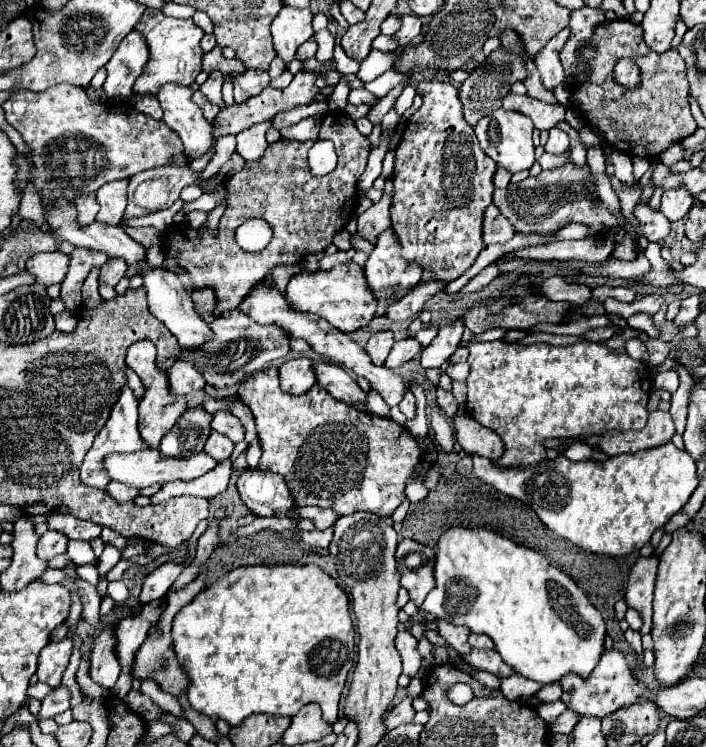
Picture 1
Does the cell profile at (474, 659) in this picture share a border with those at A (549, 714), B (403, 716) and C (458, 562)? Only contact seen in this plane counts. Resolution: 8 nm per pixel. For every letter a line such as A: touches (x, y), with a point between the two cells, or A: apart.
A: apart
B: apart
C: touches (504, 660)

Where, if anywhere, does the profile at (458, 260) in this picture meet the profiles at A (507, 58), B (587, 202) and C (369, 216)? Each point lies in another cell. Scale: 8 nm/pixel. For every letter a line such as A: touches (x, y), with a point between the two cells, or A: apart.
A: touches (462, 111)
B: touches (492, 195)
C: touches (391, 199)

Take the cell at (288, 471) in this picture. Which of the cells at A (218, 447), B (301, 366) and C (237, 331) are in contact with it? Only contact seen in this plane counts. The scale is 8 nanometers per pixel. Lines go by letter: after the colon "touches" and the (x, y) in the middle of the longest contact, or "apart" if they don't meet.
A: apart
B: touches (289, 392)
C: touches (254, 374)

